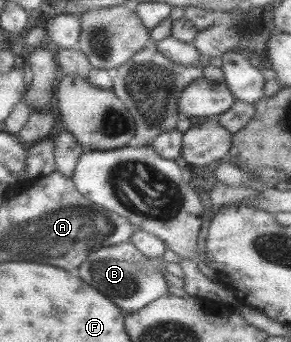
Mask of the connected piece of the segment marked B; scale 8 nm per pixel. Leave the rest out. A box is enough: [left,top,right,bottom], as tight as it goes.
[79,241,167,313]

